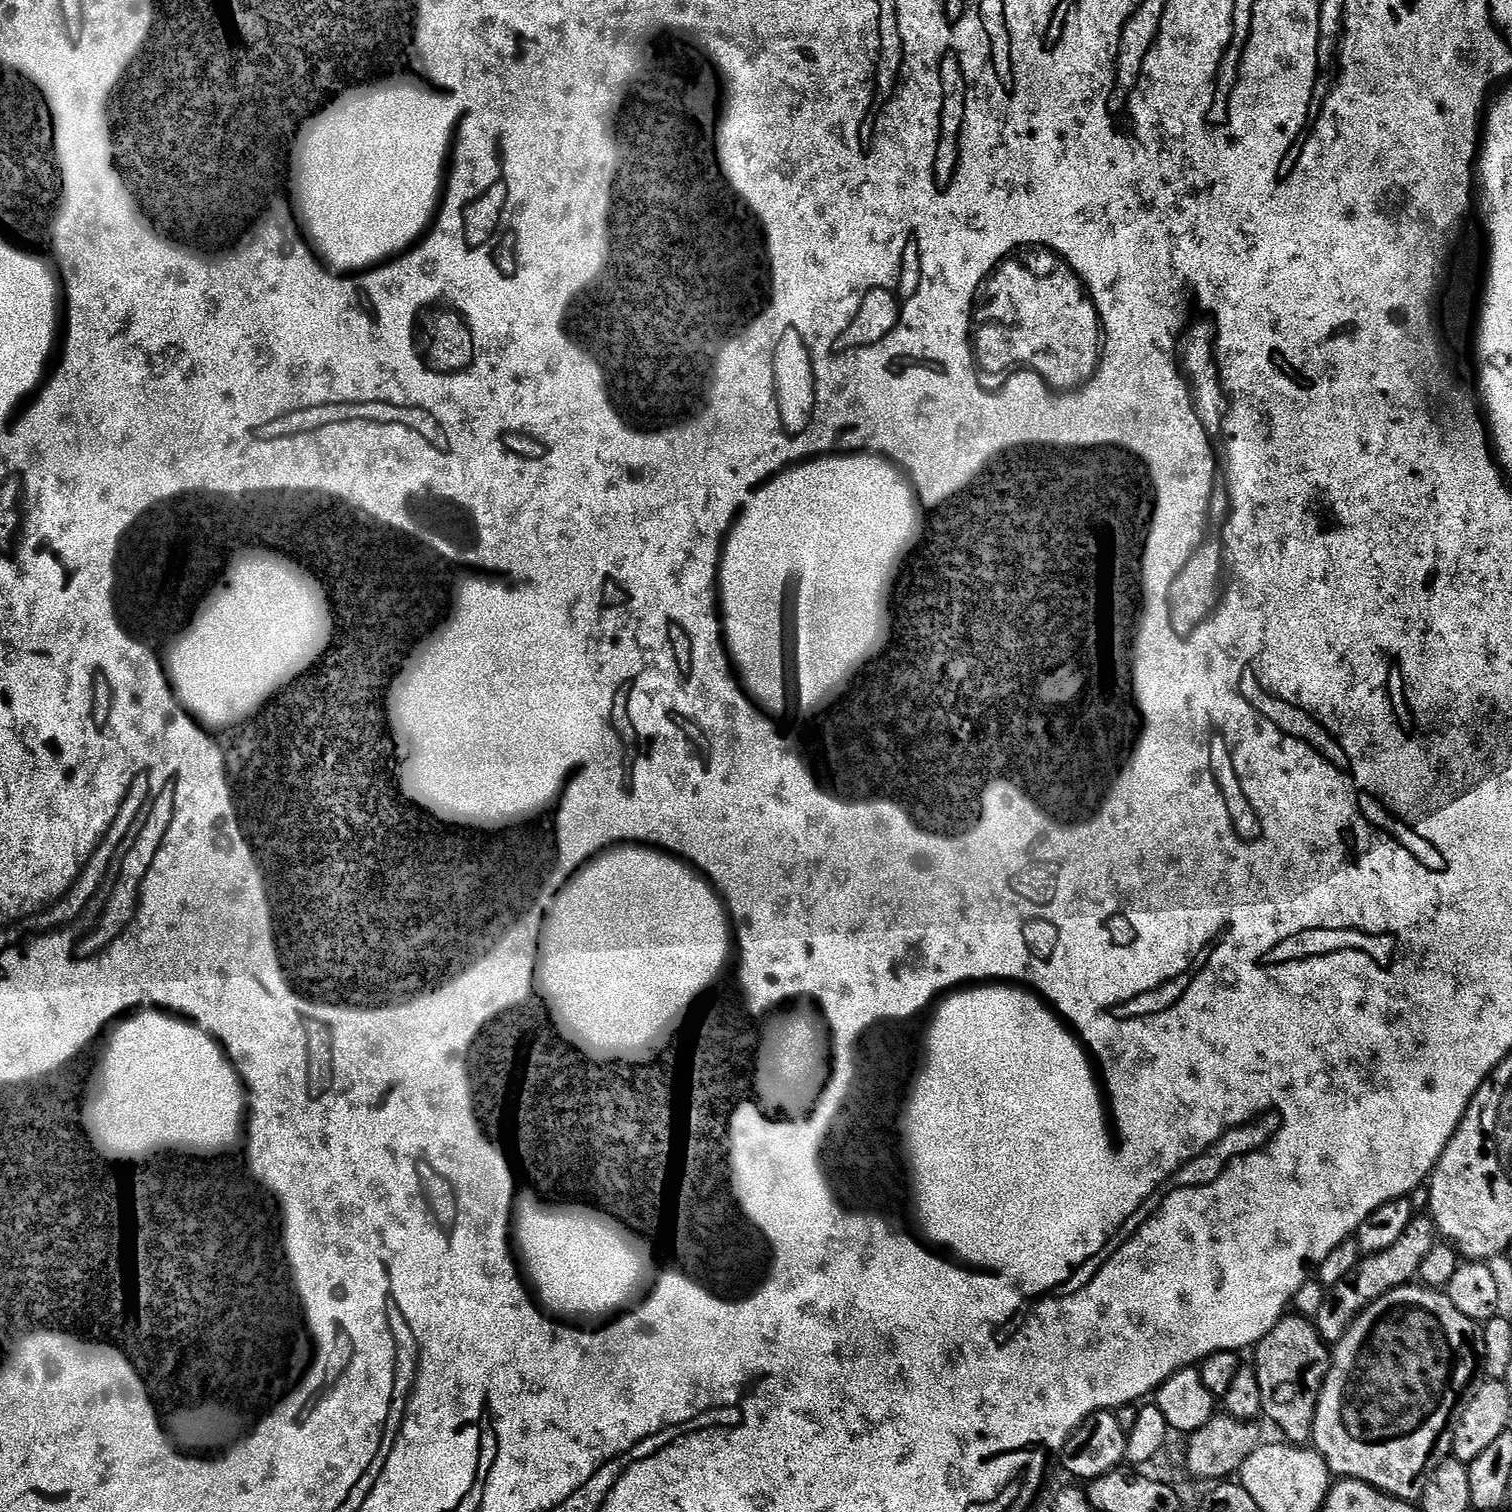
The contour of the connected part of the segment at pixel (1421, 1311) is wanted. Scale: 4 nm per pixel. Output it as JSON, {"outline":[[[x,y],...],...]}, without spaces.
{"outline":[[[1413,1282],[1382,1294],[1382,1298],[1378,1298],[1370,1306],[1366,1306],[1366,1310],[1362,1310],[1362,1314],[1358,1314],[1358,1318],[1352,1323],[1350,1330],[1346,1330],[1343,1338],[1331,1349],[1331,1353],[1332,1365],[1324,1379],[1316,1407],[1316,1417],[1312,1423],[1311,1443],[1315,1450],[1320,1452],[1328,1464],[1328,1469],[1333,1477],[1361,1480],[1398,1500],[1419,1501],[1423,1497],[1426,1482],[1432,1477],[1433,1470],[1443,1460],[1452,1456],[1452,1432],[1458,1426],[1466,1406],[1470,1406],[1474,1394],[1478,1394],[1478,1390],[1485,1382],[1484,1355],[1486,1354],[1486,1346],[1484,1345],[1483,1327],[1477,1321],[1466,1318],[1466,1314],[1462,1314],[1462,1310],[1458,1310],[1458,1306],[1454,1306],[1454,1302],[1450,1302],[1450,1298],[1443,1291]]]}

